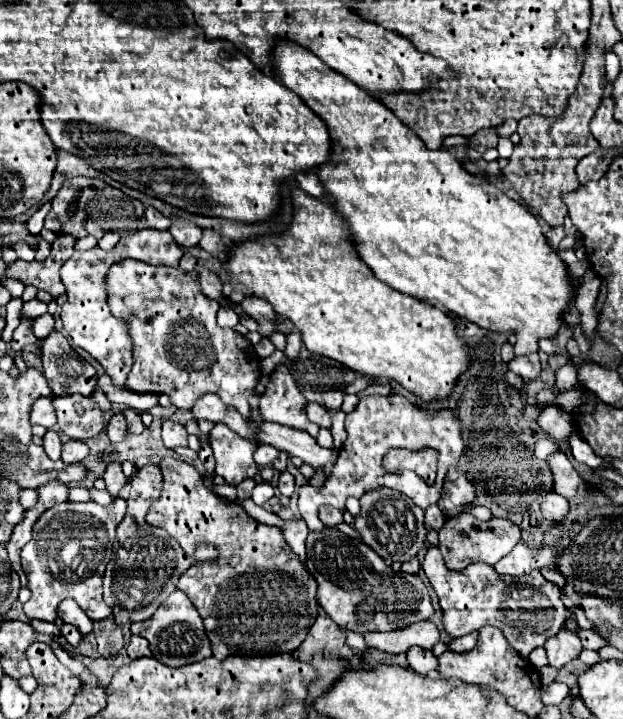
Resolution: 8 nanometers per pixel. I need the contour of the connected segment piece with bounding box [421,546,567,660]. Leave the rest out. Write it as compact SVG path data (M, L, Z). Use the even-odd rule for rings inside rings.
M435 546L427 548L421 568L439 598L443 628L451 638L461 638L487 624L495 624L505 632L517 654L527 660L531 650L543 646L551 636L555 636L567 620L567 608L561 602L559 586L547 582L541 572L515 578L499 576L493 566L481 562L471 564L461 572L453 572L445 566L443 556Z

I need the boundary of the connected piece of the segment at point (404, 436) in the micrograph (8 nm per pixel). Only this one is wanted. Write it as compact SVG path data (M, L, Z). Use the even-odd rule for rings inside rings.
M399 394L389 396L361 396L359 404L353 412L345 418L345 430L347 440L339 450L339 458L333 466L331 476L325 480L323 488L313 488L309 484L299 488L299 511L310 531L322 532L325 526L318 518L318 509L321 504L335 506L337 510L345 510L345 500L349 496L361 498L365 492L387 486L391 490L397 490L405 496L409 496L415 504L421 508L427 508L431 504L437 504L443 492L445 472L459 462L459 456L463 453L463 440L459 432L459 418L453 412L437 412L435 416L429 416L427 410L421 410L413 404L409 404ZM391 448L405 448L405 450L423 450L433 448L437 450L437 480L433 486L427 486L423 479L414 472L400 470L389 472L383 466L383 458L387 450Z

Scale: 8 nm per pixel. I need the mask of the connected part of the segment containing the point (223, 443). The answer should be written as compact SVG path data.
M215 426L209 432L209 442L217 460L215 474L223 476L227 484L237 486L245 478L253 478L257 474L257 464L253 460L253 452L257 448L255 440L241 438L227 426Z

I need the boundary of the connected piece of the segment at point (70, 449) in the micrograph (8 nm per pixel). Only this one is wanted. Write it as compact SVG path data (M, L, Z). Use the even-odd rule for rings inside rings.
M69 440L67 444L63 444L63 462L65 462L65 464L81 462L87 454L89 454L89 448L87 448L87 444L83 444L83 442Z

